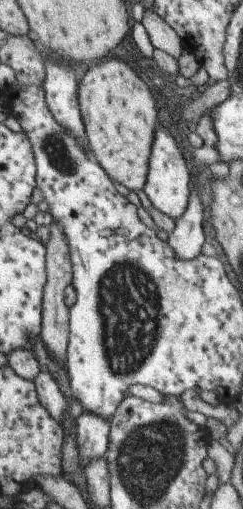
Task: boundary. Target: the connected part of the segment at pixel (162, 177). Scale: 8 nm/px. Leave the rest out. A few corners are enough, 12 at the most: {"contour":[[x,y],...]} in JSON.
{"contour":[[158,125],[143,190],[175,220],[191,192],[188,163]]}

